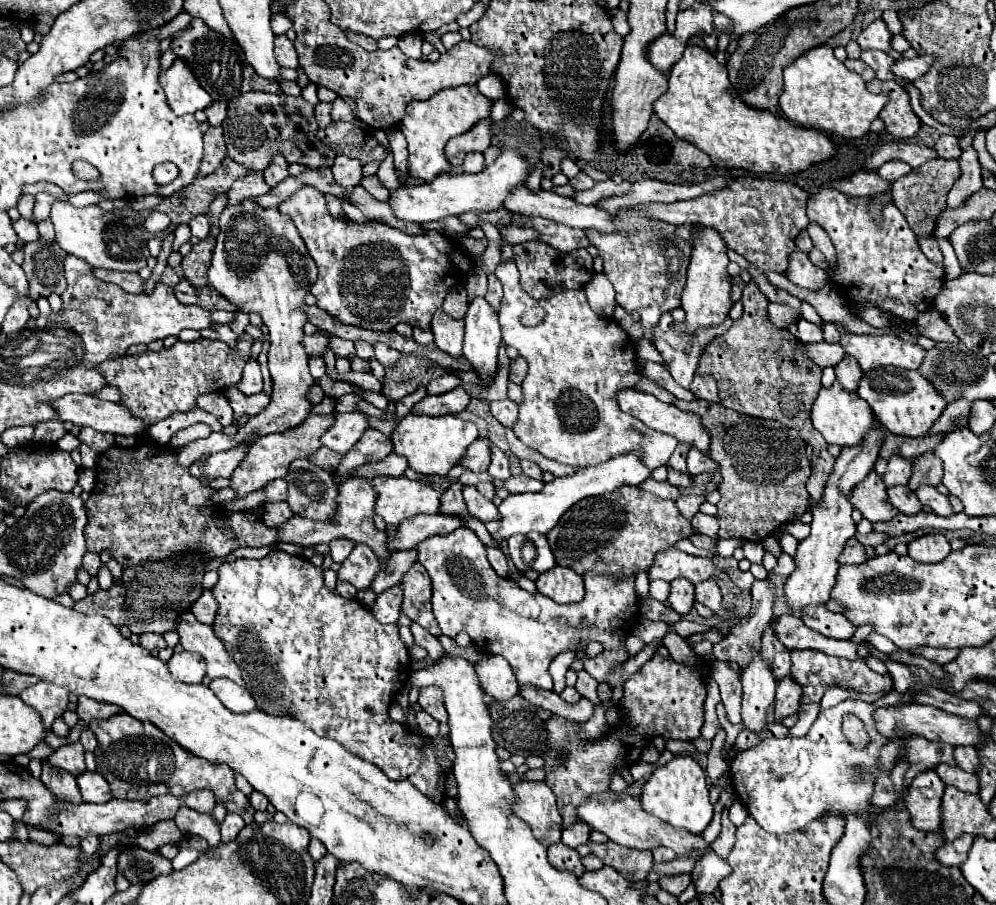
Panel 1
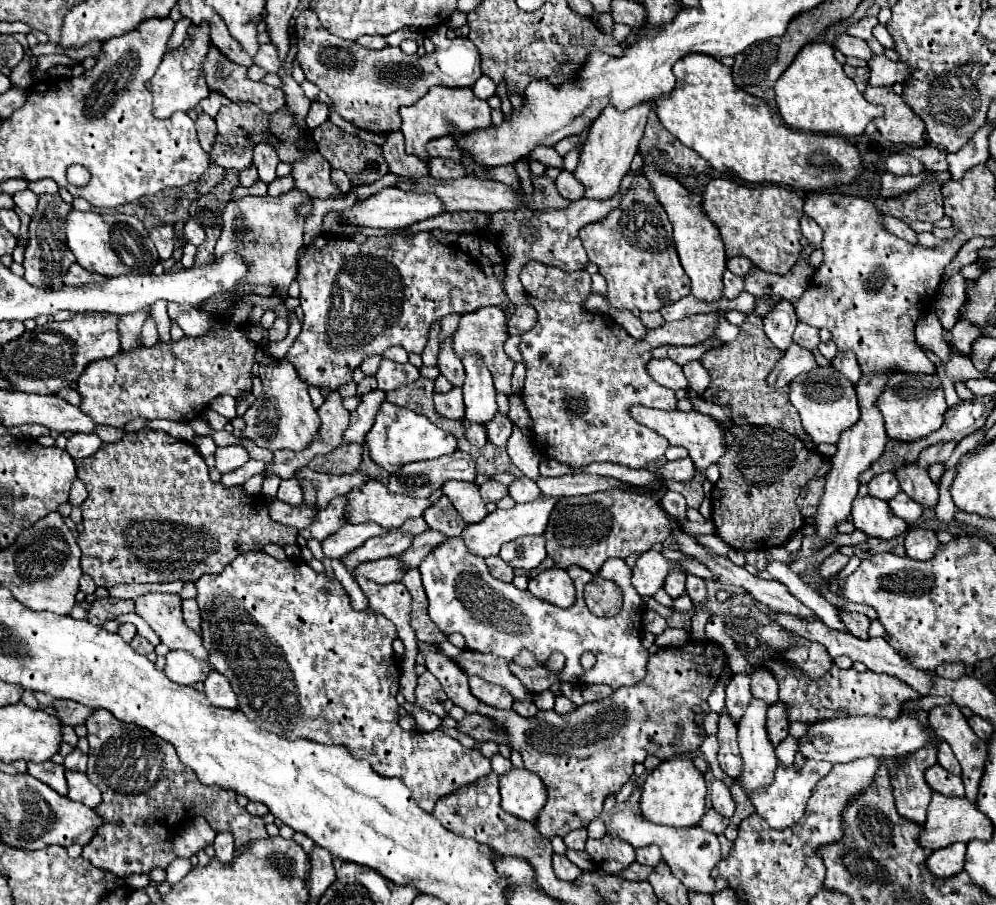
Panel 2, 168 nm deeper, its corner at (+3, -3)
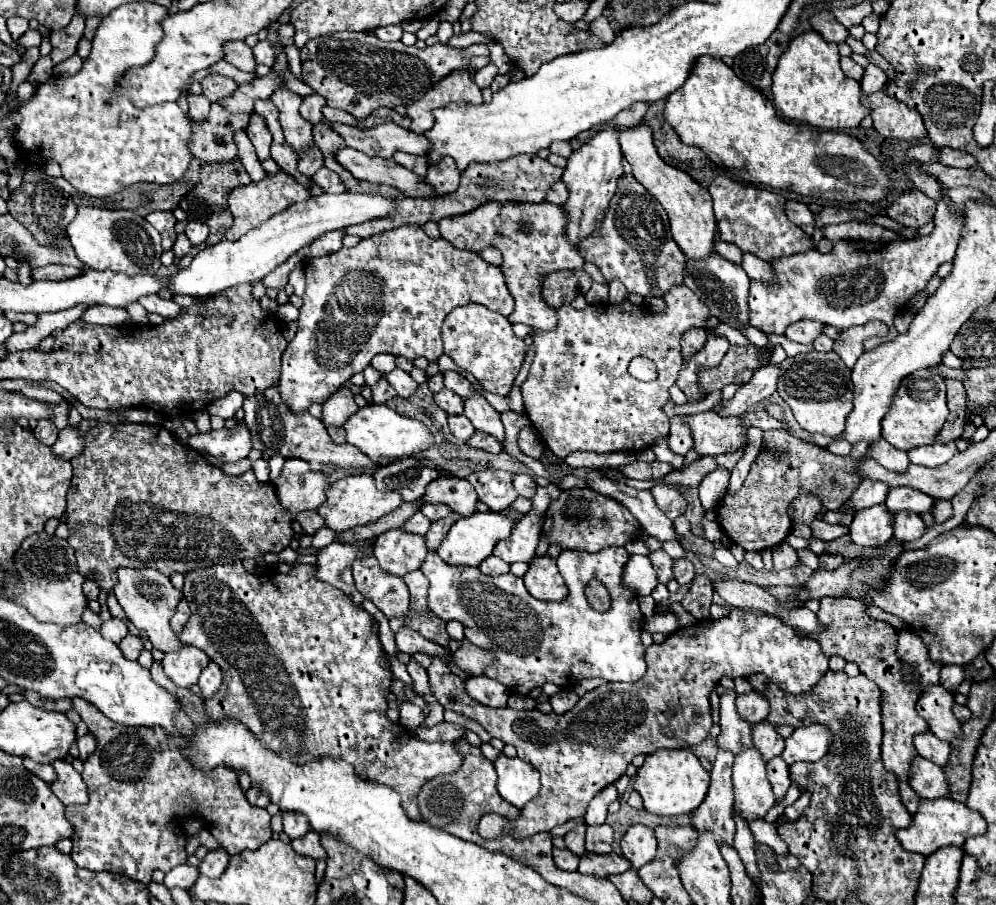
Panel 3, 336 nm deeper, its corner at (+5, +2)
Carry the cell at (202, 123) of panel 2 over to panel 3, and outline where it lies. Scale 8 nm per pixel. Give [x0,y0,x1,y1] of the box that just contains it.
[186,94,210,120]

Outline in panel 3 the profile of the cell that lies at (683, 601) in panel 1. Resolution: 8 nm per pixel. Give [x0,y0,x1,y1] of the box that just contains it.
[648,550,672,584]

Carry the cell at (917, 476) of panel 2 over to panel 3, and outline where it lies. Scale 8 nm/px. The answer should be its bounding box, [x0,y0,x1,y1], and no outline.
[870,438,910,472]

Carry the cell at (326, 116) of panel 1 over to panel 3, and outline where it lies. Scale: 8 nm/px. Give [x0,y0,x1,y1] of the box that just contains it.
[300,94,326,124]

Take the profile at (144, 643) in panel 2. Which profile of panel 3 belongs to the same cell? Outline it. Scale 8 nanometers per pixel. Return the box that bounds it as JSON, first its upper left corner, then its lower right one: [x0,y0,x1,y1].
[118,634,142,660]

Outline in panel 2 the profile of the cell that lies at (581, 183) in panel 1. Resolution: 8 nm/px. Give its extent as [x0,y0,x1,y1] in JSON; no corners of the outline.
[556,171,584,201]

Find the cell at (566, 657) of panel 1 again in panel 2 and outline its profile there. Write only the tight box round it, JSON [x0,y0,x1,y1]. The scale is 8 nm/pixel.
[534,691,554,709]

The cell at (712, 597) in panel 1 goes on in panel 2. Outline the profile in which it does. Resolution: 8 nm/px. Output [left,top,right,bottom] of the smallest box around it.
[686,575,708,607]

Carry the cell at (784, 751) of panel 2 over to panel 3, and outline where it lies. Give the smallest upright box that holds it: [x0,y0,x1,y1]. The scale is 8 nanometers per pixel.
[766,756,790,802]

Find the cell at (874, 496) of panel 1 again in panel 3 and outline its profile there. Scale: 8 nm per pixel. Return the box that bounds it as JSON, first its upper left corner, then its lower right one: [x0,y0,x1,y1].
[850,504,894,546]

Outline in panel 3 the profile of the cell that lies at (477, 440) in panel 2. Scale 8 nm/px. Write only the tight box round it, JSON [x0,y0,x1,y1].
[448,414,474,442]

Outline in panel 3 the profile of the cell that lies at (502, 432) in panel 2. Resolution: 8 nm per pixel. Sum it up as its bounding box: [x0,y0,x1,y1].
[466,432,502,454]

